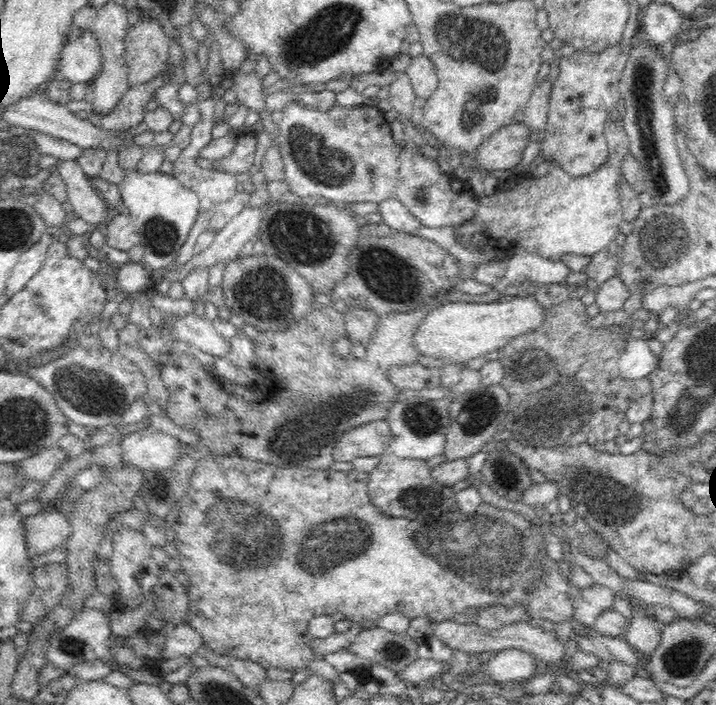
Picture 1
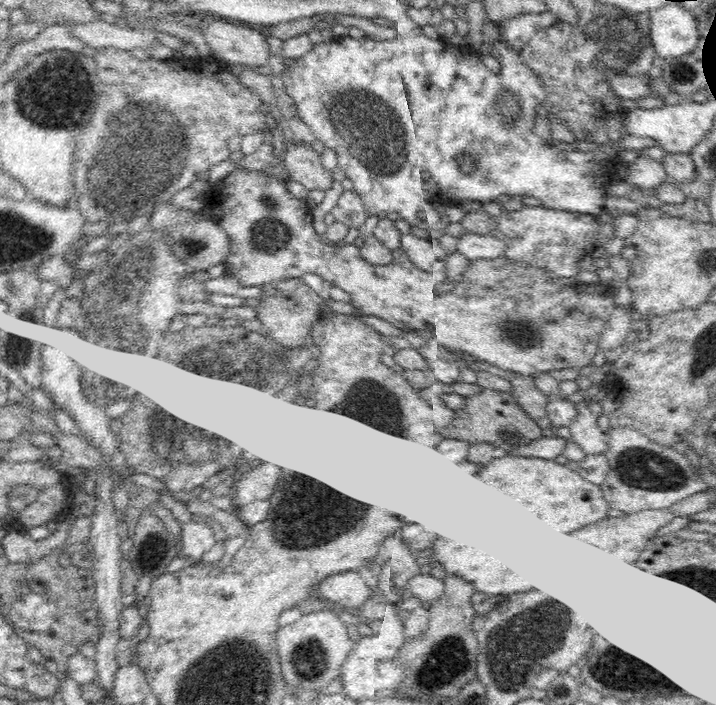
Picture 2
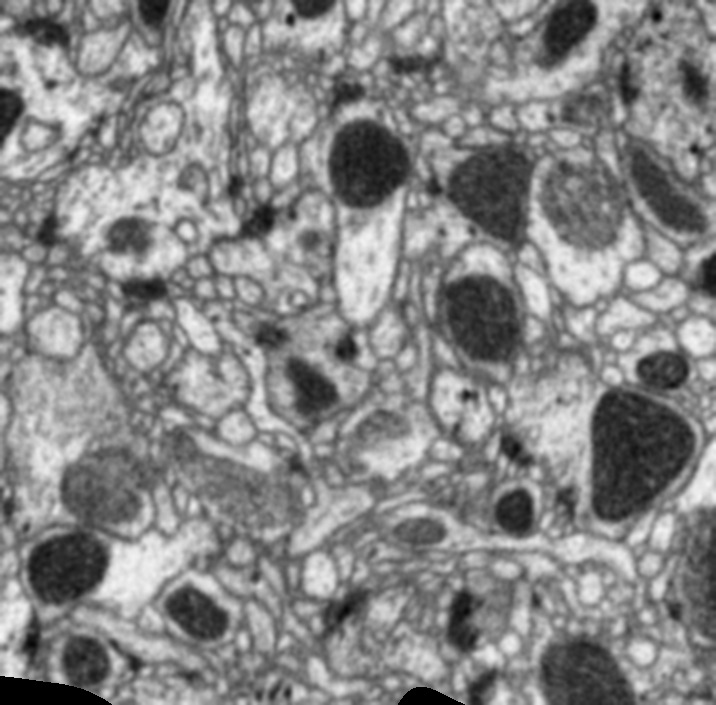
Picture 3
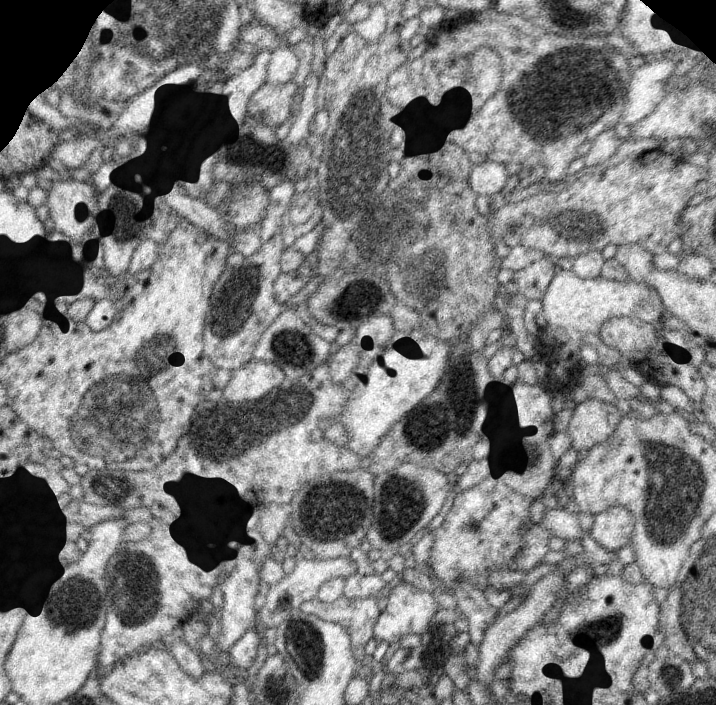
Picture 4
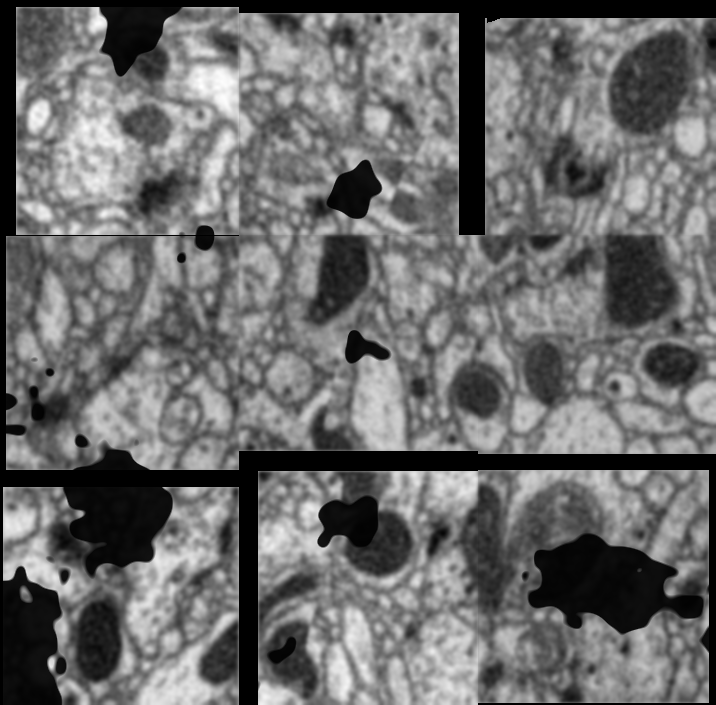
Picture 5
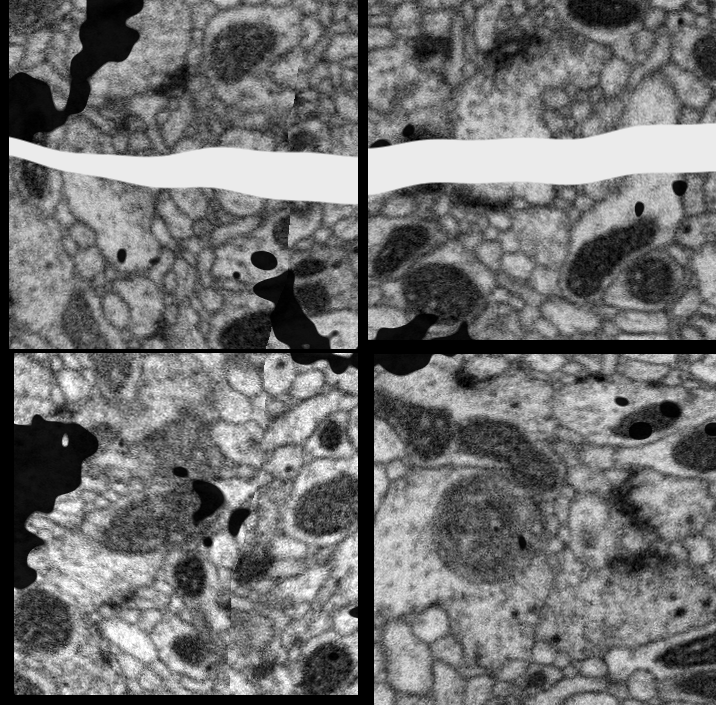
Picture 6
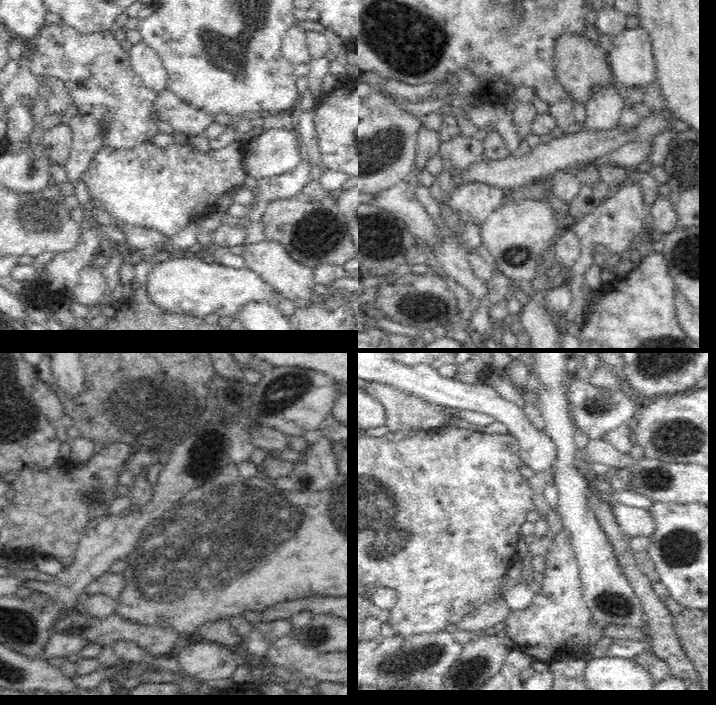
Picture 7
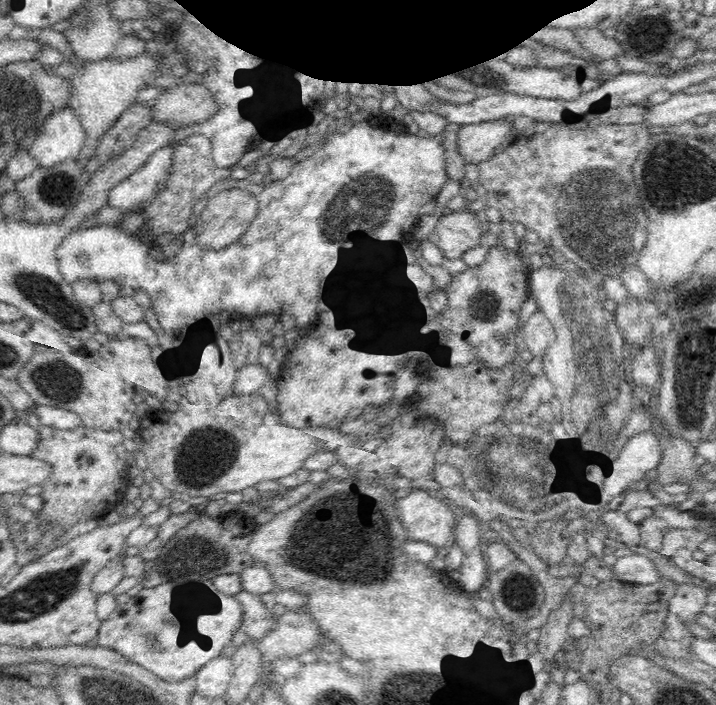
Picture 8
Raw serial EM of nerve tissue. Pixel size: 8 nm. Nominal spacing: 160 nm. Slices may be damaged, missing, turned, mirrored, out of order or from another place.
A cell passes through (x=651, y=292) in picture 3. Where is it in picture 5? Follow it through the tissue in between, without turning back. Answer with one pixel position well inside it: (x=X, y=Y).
(x=681, y=448)

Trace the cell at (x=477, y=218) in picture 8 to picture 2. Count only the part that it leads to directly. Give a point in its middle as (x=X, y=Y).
(x=304, y=165)

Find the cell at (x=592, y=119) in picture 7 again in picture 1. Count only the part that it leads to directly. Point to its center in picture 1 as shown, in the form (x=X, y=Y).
(x=111, y=26)

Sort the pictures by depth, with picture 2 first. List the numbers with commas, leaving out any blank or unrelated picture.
2, 8, 3, 5, 6, 4, 1, 7

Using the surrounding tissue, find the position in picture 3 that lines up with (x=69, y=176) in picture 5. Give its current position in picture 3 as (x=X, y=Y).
(x=13, y=411)

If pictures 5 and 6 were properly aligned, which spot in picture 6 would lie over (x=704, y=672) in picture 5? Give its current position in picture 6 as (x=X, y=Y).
(x=615, y=702)

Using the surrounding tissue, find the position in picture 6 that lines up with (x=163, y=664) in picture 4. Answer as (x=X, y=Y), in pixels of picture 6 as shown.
(x=698, y=369)

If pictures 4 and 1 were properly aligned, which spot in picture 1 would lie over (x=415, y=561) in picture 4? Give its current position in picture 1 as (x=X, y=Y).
(x=276, y=186)

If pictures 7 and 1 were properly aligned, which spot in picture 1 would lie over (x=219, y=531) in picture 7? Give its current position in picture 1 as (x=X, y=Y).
(x=491, y=539)

